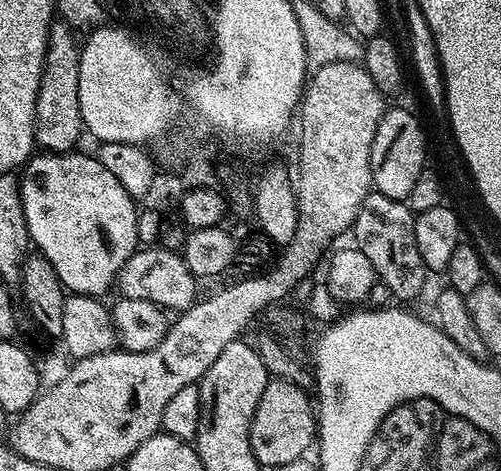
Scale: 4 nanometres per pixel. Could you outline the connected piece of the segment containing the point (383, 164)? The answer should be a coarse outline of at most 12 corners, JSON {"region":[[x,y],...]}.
{"region":[[386,109],[371,140],[373,190],[408,199],[426,170],[425,130]]}

